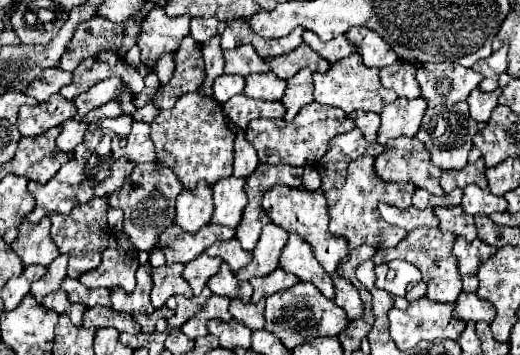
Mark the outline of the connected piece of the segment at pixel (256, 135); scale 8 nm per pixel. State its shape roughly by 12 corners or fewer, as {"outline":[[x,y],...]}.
{"outline":[[306,104],[292,122],[254,120],[260,162],[314,166],[354,128],[344,110]]}

